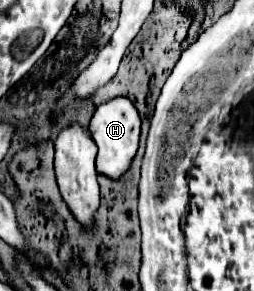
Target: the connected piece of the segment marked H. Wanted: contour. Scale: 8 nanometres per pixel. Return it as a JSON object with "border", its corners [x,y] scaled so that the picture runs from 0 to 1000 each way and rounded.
{"border":[[[445,333],[374,375],[366,409],[350,423],[350,450],[390,505],[390,526],[382,526],[382,588],[390,595],[406,595],[437,615],[469,615],[500,588],[500,574],[547,505],[547,443],[555,443],[547,388],[500,333]]]}

